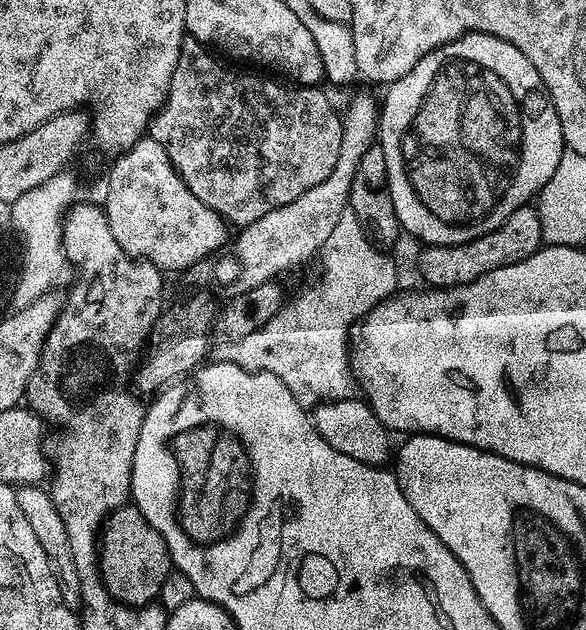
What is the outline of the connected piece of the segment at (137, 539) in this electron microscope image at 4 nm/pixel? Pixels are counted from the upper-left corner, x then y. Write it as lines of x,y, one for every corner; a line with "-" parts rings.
134,505
117,507
98,535
98,562
104,587
127,607
149,606
159,596
162,581
174,568
166,541

